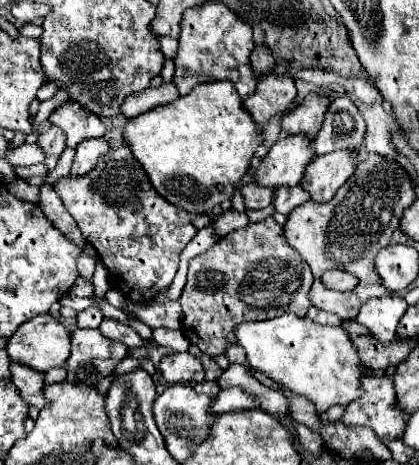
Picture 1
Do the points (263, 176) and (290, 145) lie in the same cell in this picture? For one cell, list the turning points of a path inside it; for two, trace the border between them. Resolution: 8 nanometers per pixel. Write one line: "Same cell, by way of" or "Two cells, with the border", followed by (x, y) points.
Same cell, by way of (276, 174)

